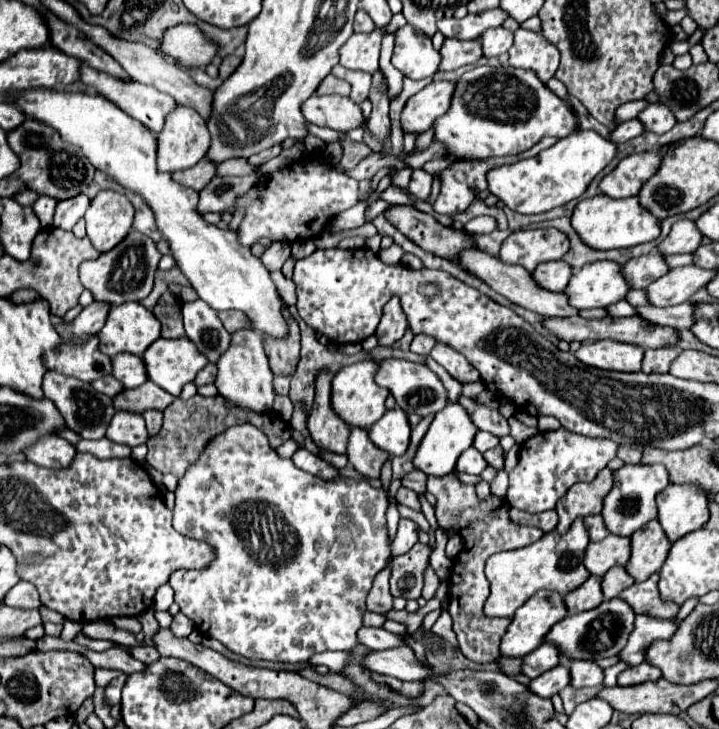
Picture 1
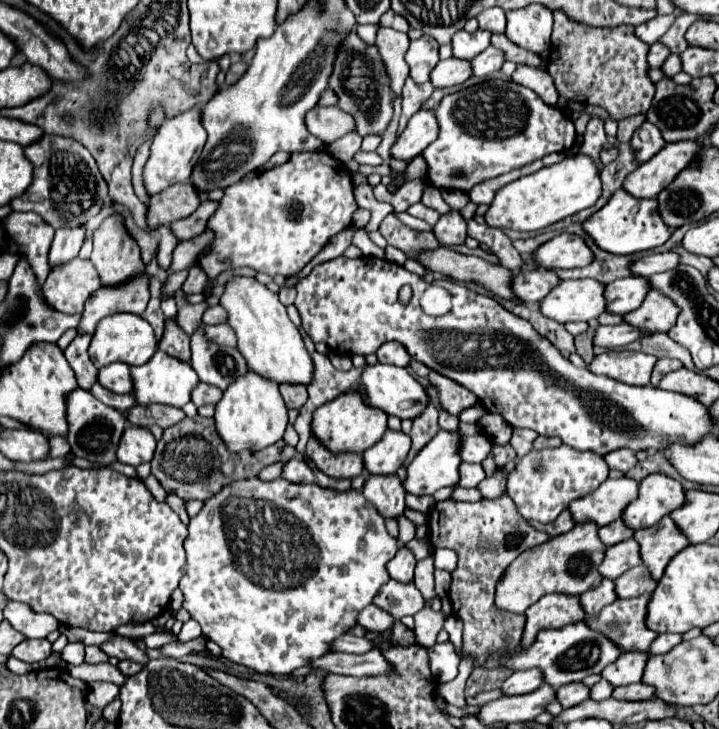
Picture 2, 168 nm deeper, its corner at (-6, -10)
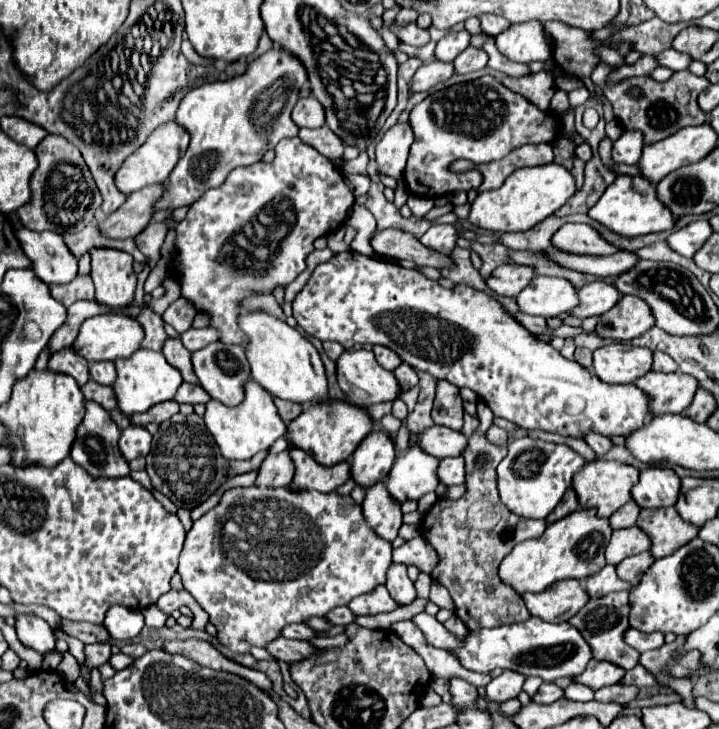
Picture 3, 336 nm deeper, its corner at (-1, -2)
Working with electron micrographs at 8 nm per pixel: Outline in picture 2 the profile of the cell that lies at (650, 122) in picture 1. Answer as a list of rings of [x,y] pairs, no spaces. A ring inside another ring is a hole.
[[[646,121],[634,131],[630,145],[636,151],[636,159],[640,163],[644,163],[644,161],[652,159],[666,145],[666,141],[662,137],[662,131],[654,123]]]

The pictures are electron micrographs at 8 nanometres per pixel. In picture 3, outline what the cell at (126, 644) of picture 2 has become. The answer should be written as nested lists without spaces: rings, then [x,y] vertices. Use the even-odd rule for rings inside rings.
[[[61,619],[59,629],[71,637],[77,637],[83,643],[105,643],[105,641],[109,641],[109,633],[101,625],[93,625],[93,623]]]

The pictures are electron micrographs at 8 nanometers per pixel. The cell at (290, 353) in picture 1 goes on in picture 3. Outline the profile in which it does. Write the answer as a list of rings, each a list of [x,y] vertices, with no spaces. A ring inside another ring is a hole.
[[[275,399],[275,407],[277,407],[277,411],[285,423],[293,421],[303,411],[303,407],[297,407],[297,403],[285,403],[283,399]]]

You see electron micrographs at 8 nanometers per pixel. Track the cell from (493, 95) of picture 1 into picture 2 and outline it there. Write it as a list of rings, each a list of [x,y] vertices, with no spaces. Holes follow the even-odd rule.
[[[486,79],[478,85],[460,89],[452,95],[446,95],[436,109],[440,133],[434,143],[422,153],[428,163],[428,181],[440,189],[460,189],[470,191],[474,185],[528,165],[536,159],[542,159],[554,151],[568,151],[576,143],[574,121],[560,111],[558,107],[546,105],[534,91],[524,85],[514,83],[512,79]]]

